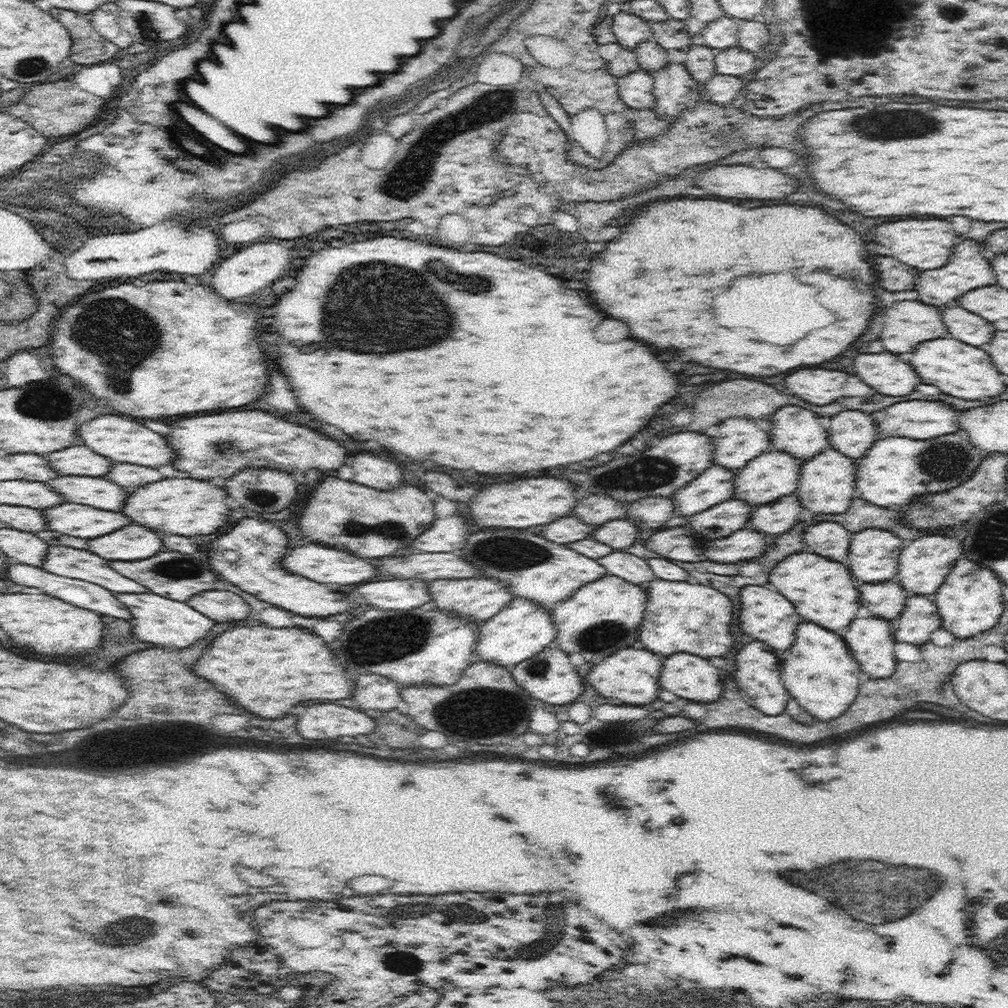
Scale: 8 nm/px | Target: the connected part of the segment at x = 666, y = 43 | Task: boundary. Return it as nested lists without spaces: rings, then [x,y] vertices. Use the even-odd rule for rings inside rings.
[[[668,19],[665,21],[650,21],[654,39],[667,50],[687,50],[692,46],[690,33],[683,20]]]

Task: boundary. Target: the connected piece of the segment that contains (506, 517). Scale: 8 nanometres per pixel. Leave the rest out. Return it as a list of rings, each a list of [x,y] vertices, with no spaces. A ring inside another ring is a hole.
[[[524,478],[506,484],[492,484],[478,492],[478,498],[470,504],[470,518],[482,529],[528,528],[538,524],[550,524],[562,516],[568,516],[576,506],[576,488],[564,478]]]

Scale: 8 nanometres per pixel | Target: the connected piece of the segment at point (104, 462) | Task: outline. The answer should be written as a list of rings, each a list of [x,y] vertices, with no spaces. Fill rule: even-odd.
[[[70,446],[60,452],[47,454],[46,460],[54,470],[66,476],[104,477],[112,469],[112,462],[106,456],[90,452],[86,446]]]

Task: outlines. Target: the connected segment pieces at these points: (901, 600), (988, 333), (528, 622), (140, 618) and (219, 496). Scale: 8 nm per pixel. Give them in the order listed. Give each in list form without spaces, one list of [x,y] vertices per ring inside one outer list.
[[[895,579],[884,582],[856,582],[860,590],[860,606],[867,606],[872,615],[895,621],[904,610],[909,597],[904,587]]]
[[[962,306],[944,308],[942,318],[944,318],[944,324],[946,324],[950,336],[954,336],[966,344],[972,344],[972,346],[987,348],[994,332],[997,331],[992,322],[982,320],[980,316],[964,310]]]
[[[515,596],[502,611],[479,624],[478,646],[472,652],[474,657],[470,658],[470,664],[484,661],[510,670],[515,664],[552,645],[555,638],[556,627],[552,623],[550,613],[537,602]]]
[[[116,594],[116,598],[128,606],[132,612],[134,620],[134,634],[144,640],[154,644],[172,644],[174,650],[183,649],[200,638],[204,638],[216,622],[212,622],[208,616],[202,616],[196,612],[192,606],[186,602],[176,602],[170,598],[162,598],[158,594]]]
[[[190,477],[165,478],[134,490],[122,510],[134,522],[156,532],[162,530],[168,534],[182,534],[182,536],[210,534],[216,532],[220,526],[224,526],[226,518],[232,512],[224,502],[227,495],[224,487],[212,485],[209,480],[196,480]]]

